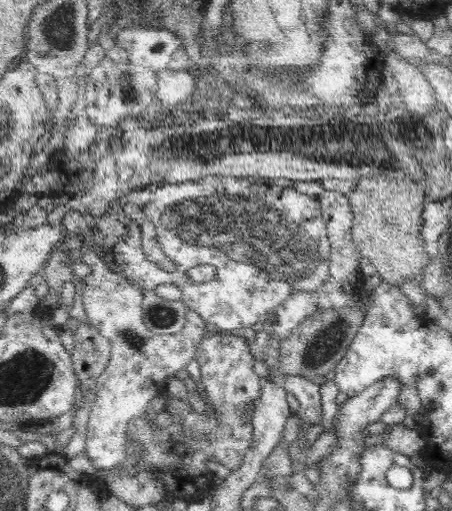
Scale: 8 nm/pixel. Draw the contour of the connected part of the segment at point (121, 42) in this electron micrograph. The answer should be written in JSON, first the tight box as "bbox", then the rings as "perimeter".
{"bbox":[116,25,184,73],"perimeter":[[[126,25],[117,33],[116,45],[128,52],[130,62],[144,66],[156,73],[169,68],[174,51],[184,42],[172,31],[153,27]]]}

